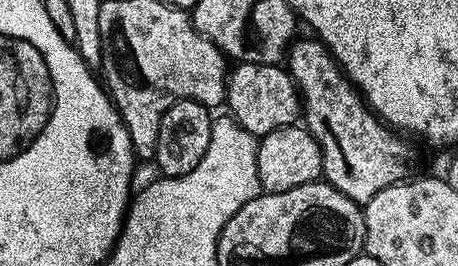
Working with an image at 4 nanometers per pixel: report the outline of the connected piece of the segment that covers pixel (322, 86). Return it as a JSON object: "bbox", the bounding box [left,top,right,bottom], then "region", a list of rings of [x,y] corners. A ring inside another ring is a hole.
{"bbox":[286,38,412,205],"region":[[[315,38],[309,40],[293,39],[286,53],[286,71],[291,74],[293,82],[302,97],[302,120],[308,132],[318,142],[322,150],[322,176],[327,184],[334,186],[346,198],[355,204],[365,205],[378,194],[378,190],[386,190],[386,186],[396,184],[400,180],[409,179],[412,168],[412,152],[408,149],[409,141],[403,135],[389,128],[371,108],[364,102],[364,97],[356,91],[356,87],[348,81],[340,64],[330,54],[324,43]]]}

